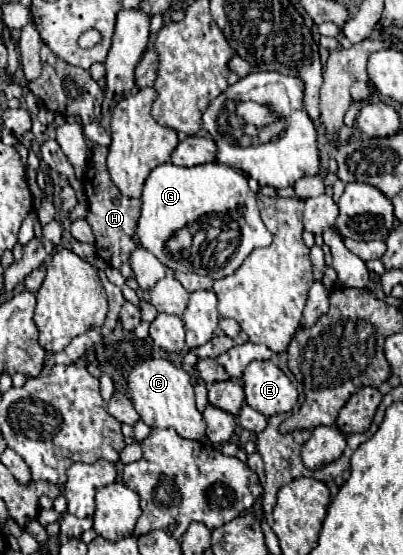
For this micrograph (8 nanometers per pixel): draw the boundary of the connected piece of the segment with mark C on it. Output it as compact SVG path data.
M152 358L132 368L126 382L128 382L128 392L136 412L150 428L176 428L176 432L188 440L204 438L206 424L194 404L194 388L192 388L190 376L182 368L176 368L168 360Z

